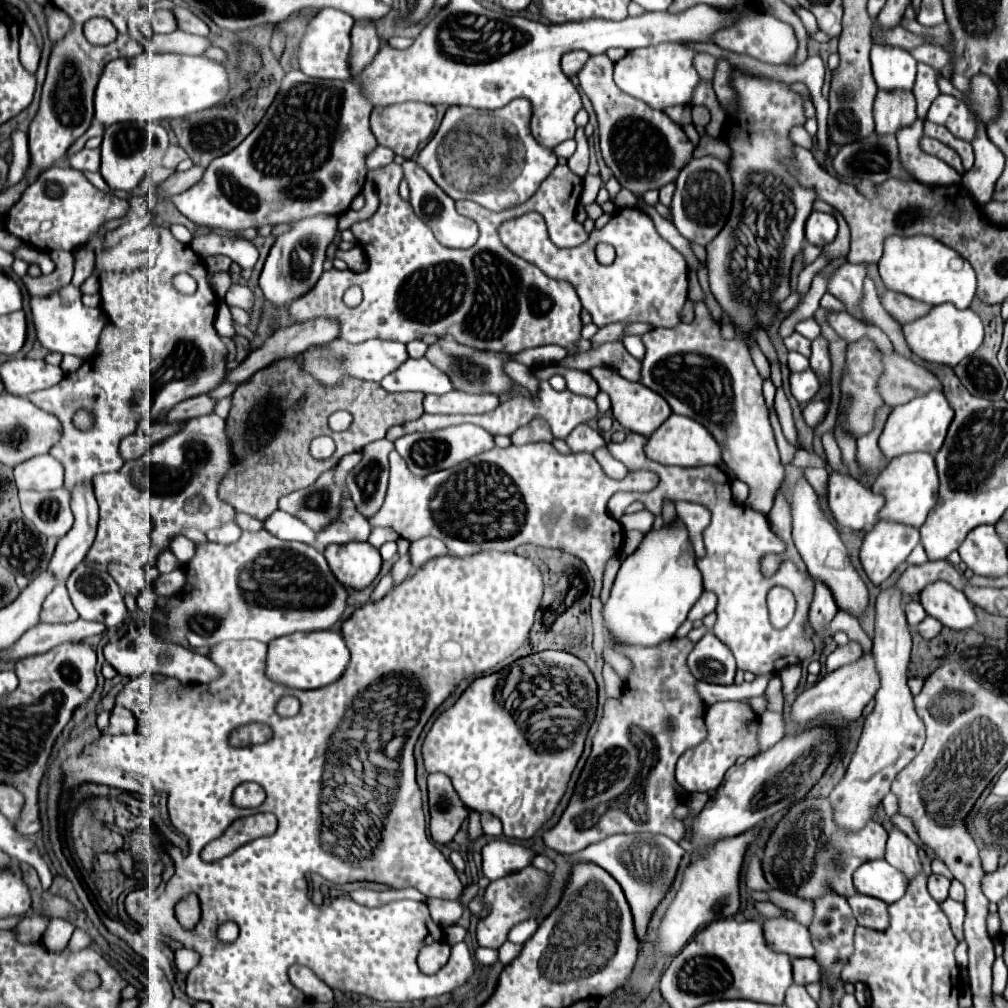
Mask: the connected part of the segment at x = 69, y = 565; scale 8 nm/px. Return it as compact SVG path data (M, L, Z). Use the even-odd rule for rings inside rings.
M74 486L70 490L72 512L74 512L74 526L72 530L58 540L56 552L50 560L48 570L62 582L70 576L70 572L86 558L98 524L98 502L94 498L92 486Z

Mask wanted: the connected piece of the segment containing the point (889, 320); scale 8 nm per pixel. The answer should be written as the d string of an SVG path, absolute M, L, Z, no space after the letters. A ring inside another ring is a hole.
M870 276L864 278L864 300L862 300L862 310L864 314L880 328L888 334L890 342L894 344L894 350L896 354L904 356L904 358L912 358L912 352L904 340L904 334L902 334L902 326L882 308L880 300L878 300L878 294L876 294L876 288L874 288L874 282Z

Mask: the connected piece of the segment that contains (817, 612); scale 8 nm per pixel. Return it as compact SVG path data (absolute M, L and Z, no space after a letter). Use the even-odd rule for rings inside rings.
M816 582L816 592L814 592L812 606L810 606L810 626L822 640L828 640L824 630L832 622L836 612L838 612L838 606L836 606L830 590L822 582Z

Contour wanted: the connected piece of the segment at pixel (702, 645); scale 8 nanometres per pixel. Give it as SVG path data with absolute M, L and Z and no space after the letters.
M712 632L704 634L704 638L694 646L694 650L686 658L686 664L692 676L700 682L734 684L734 656L728 646L720 642Z

